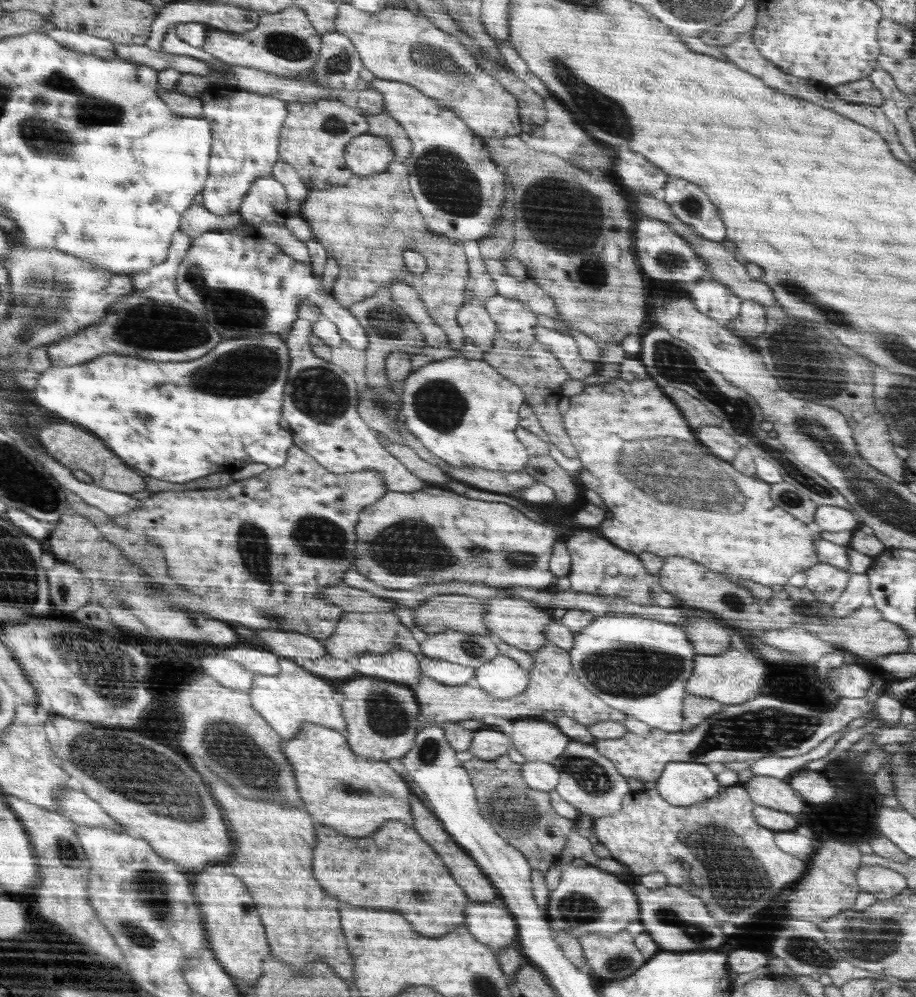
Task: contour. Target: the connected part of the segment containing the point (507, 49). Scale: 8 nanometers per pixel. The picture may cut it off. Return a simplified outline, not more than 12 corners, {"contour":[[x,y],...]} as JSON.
{"contour":[[496,42],[510,70],[545,101],[547,86],[508,42]]}

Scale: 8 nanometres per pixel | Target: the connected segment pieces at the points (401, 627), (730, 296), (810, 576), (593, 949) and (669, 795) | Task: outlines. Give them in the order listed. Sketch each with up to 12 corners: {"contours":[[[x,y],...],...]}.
{"contours":[[[345,613],[328,655],[354,662],[400,647],[420,655],[390,613]],[[707,275],[691,298],[704,314],[726,326],[738,318],[743,300]],[[818,563],[804,570],[805,587],[820,602],[834,604],[851,573]],[[626,930],[579,937],[587,970],[602,981],[644,964]],[[671,762],[652,785],[672,806],[724,787],[707,765]]]}

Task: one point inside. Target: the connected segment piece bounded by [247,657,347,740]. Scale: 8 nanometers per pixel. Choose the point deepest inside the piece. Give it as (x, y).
(287, 700)

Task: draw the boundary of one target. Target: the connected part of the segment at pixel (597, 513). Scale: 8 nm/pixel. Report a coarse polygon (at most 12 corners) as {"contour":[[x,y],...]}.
{"contour":[[442,486],[388,491],[355,526],[355,570],[546,588],[556,540],[605,507],[538,523]]}

